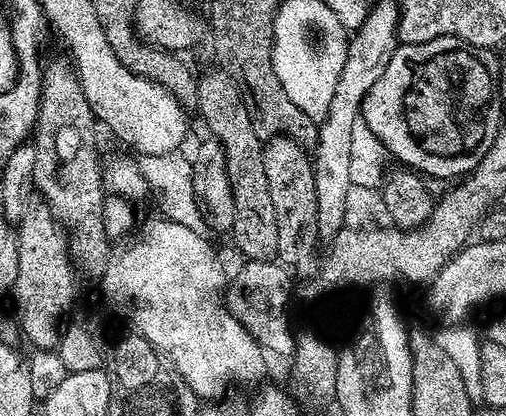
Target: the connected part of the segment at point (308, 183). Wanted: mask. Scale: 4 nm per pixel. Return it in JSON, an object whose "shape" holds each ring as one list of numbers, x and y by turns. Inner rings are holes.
{"shape":[[272,137,271,140,264,144,263,149,263,164,265,168,265,179,268,180,269,193,272,196,273,211,277,220,278,227,278,260,283,263,283,265,291,268,300,278,310,279,315,278,319,272,319,259,317,263,317,243,320,242,319,228,317,227,317,201,316,201,316,179,314,164,311,162,308,152,304,149,304,146,297,144,290,137]]}

